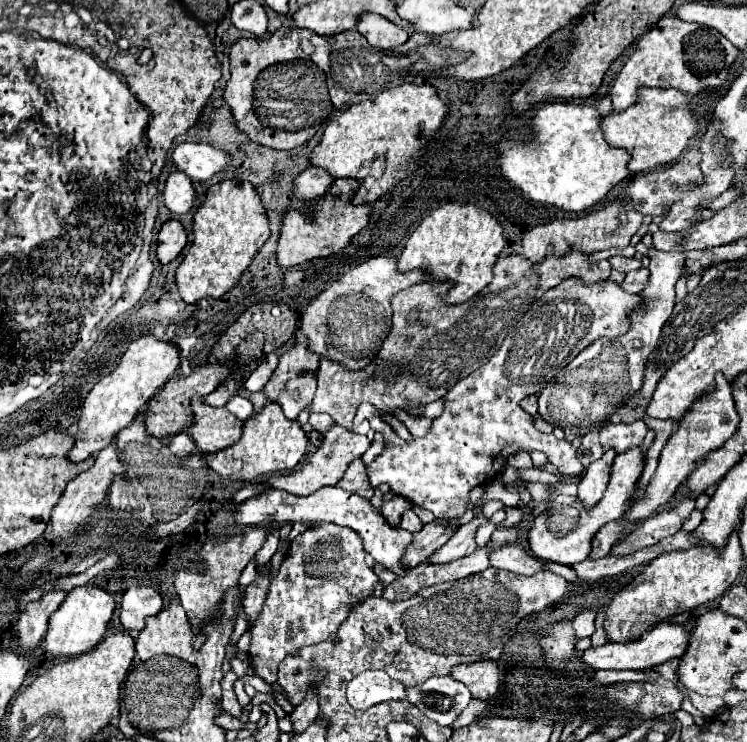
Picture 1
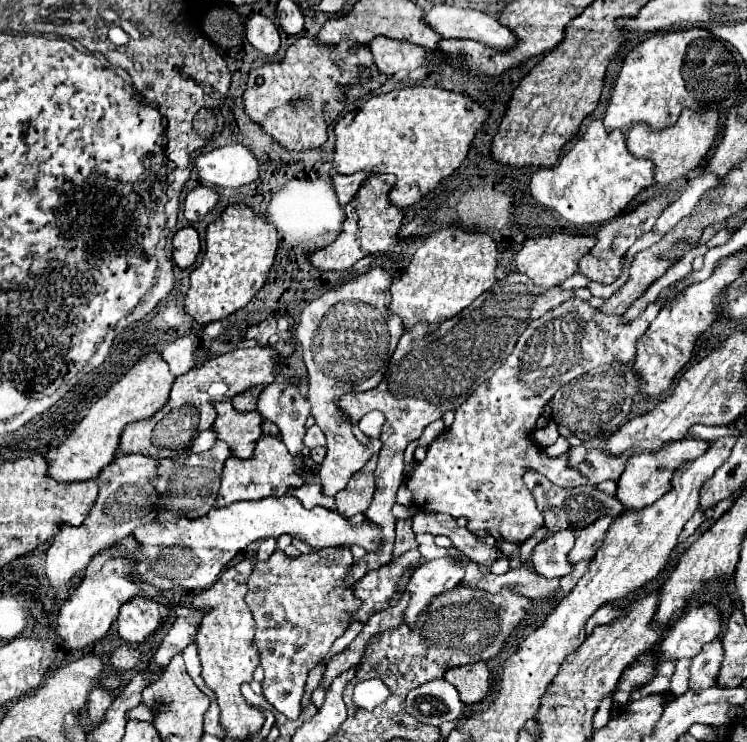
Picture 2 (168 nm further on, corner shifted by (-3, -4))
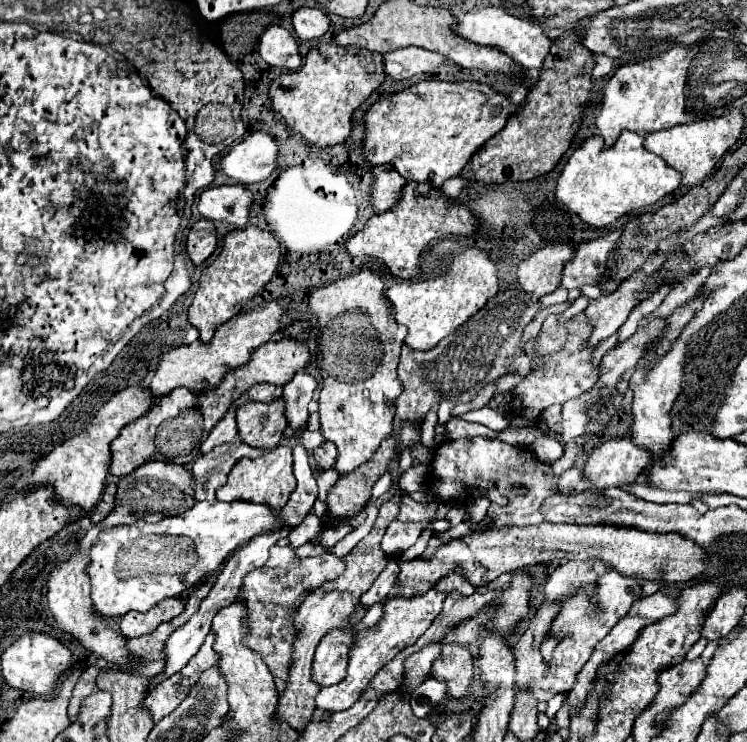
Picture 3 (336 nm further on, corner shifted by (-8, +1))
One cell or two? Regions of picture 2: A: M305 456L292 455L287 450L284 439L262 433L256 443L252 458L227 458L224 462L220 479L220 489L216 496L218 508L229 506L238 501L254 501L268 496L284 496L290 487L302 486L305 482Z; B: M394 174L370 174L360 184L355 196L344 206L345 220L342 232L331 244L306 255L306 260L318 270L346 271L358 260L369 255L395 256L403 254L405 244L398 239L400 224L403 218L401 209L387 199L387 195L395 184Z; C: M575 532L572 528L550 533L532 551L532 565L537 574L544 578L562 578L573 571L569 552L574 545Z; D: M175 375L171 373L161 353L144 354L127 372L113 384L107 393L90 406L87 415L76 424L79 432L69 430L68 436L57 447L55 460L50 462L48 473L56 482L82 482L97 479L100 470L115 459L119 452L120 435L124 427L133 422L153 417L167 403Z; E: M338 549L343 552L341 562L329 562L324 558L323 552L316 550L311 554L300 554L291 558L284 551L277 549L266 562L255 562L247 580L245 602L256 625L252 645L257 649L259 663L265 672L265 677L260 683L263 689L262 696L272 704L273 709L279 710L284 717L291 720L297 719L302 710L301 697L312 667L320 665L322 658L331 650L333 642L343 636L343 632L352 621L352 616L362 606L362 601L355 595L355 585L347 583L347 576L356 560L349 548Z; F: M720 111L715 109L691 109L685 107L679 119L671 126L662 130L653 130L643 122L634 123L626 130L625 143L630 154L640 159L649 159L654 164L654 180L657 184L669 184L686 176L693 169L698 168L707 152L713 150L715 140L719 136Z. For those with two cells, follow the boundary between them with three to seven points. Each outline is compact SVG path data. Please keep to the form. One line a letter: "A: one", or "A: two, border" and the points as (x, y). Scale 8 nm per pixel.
A: one
B: one
C: one
D: one
E: one
F: one

